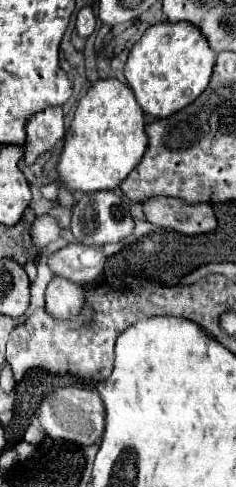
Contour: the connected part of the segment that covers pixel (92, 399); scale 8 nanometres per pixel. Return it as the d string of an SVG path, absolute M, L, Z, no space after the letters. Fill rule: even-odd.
M74 383L74 385L48 393L36 411L36 417L48 437L66 439L66 441L82 443L82 445L92 445L100 441L102 431L104 431L104 415L106 413L104 413L98 389L92 385L84 385L84 383L82 387ZM80 421L82 427L80 427Z

